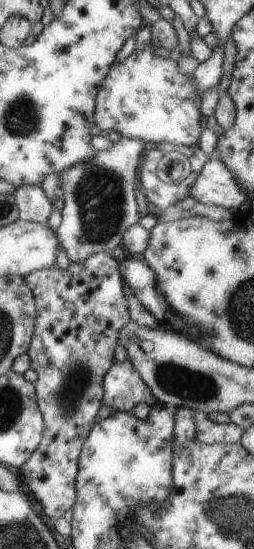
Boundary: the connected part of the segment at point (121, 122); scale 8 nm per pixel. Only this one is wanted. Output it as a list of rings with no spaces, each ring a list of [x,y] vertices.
[[[152,44],[146,45],[134,50],[121,62],[111,65],[95,96],[95,124],[101,130],[115,130],[124,137],[143,140],[149,148],[160,143],[185,147],[198,145],[198,138],[204,129],[200,123],[203,114],[200,111],[201,98],[197,86],[193,83],[193,76],[180,72],[178,61],[157,56],[155,49],[157,48]]]

